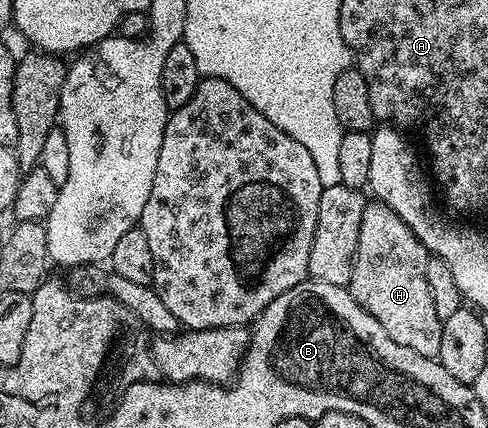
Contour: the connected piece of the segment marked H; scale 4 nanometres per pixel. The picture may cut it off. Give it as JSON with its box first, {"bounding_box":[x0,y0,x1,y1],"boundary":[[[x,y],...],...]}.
{"bounding_box":[347,201,443,358],"boundary":[[[370,201],[363,212],[363,224],[359,226],[359,248],[355,252],[347,289],[368,314],[383,324],[383,332],[387,332],[395,344],[403,344],[403,348],[411,348],[411,352],[419,352],[419,356],[437,358],[443,344],[443,319],[439,312],[435,312],[435,300],[431,300],[431,288],[427,288],[427,260],[430,256],[415,232],[411,232],[409,225],[386,202]]]}

